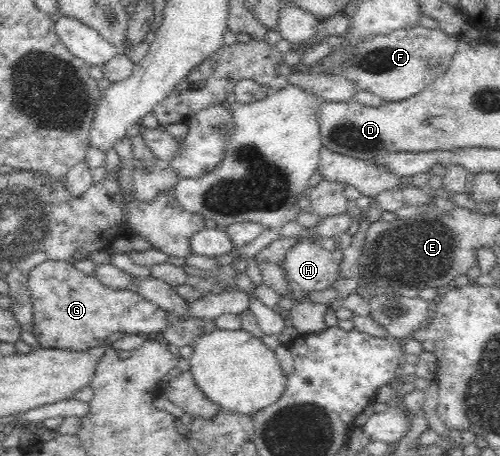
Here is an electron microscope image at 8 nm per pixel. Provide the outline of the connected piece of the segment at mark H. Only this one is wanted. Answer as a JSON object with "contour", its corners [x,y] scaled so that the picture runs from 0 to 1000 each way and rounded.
{"contour":[[[610,522],[594,531],[572,557],[564,577],[570,607],[596,645],[650,638],[678,605],[678,579],[664,548]]]}

